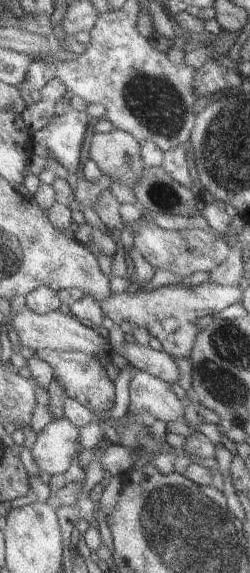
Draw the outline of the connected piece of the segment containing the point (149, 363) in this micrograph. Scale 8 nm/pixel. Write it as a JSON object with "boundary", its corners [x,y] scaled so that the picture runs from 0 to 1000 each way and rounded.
{"boundary":[[[492,597],[492,607],[464,609],[440,602],[432,614],[472,616],[556,647],[580,647],[676,670],[708,667],[716,660],[716,639],[692,623],[664,614],[628,613],[608,606],[568,604],[556,599],[520,600]]]}

